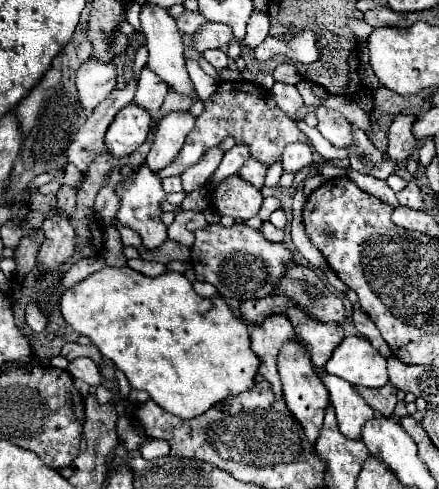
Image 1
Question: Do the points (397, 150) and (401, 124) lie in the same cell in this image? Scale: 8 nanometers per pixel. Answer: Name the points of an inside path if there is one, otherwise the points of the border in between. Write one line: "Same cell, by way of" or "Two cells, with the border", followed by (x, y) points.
Same cell, by way of (403, 137)

